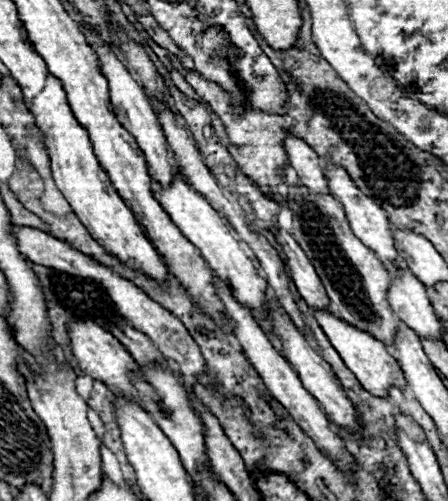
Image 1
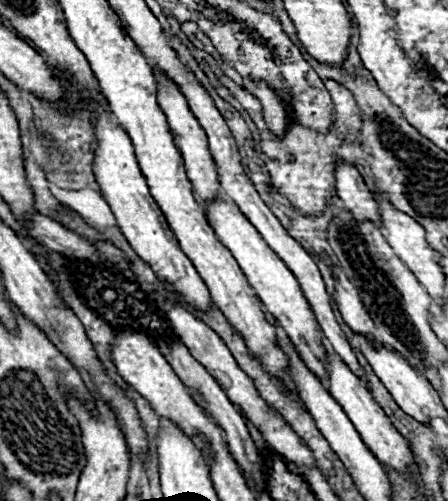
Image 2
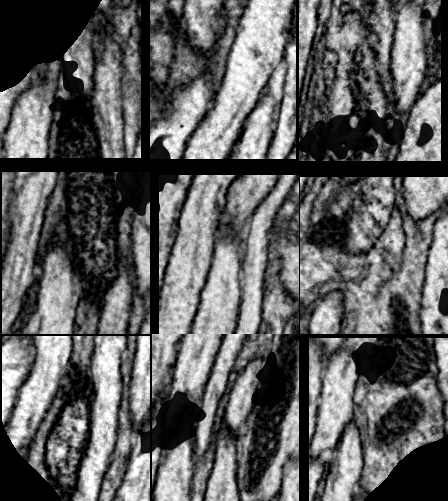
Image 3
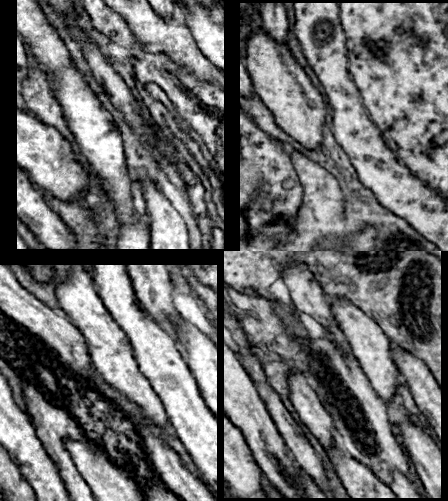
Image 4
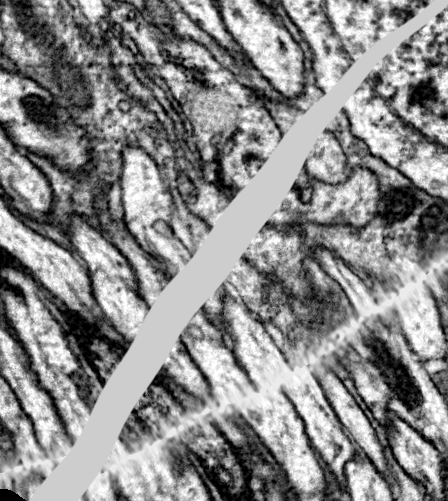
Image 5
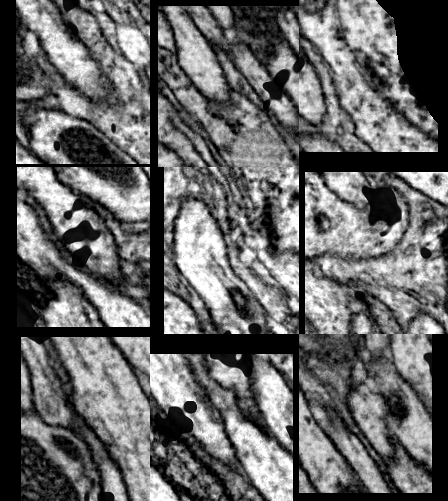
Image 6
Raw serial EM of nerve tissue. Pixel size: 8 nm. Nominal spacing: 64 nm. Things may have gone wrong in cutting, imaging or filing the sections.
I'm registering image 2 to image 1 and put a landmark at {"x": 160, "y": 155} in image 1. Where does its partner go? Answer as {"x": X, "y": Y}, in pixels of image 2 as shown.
{"x": 200, "y": 158}

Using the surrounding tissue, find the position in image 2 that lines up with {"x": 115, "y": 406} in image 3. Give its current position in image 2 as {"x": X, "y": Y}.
{"x": 287, "y": 427}

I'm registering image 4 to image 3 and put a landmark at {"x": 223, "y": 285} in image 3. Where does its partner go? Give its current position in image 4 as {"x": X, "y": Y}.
{"x": 194, "y": 340}

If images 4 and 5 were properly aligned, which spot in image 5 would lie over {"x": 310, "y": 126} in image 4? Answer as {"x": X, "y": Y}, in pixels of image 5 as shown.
{"x": 286, "y": 64}

